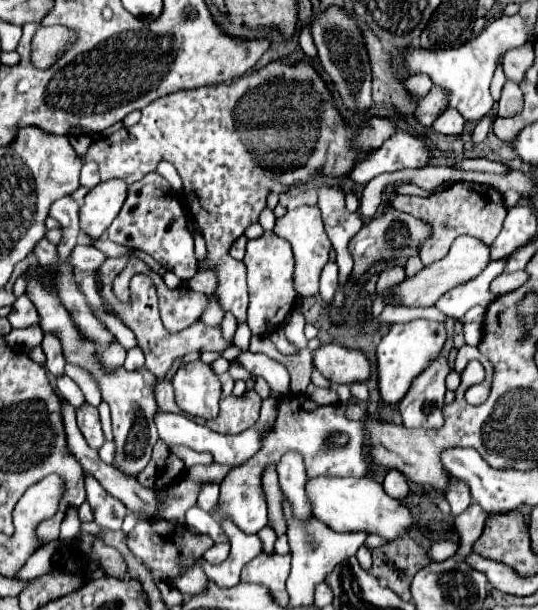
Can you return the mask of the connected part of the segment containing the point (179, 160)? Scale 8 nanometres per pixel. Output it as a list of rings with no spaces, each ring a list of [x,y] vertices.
[[[302,60],[302,62],[296,64],[296,66],[288,66],[288,64],[282,64],[282,62],[270,62],[270,64],[266,64],[264,68],[260,68],[260,70],[250,70],[250,72],[246,72],[244,76],[240,76],[240,78],[228,82],[228,84],[214,84],[214,86],[202,86],[202,88],[194,88],[194,90],[182,90],[182,92],[174,92],[174,94],[170,94],[170,96],[162,96],[162,98],[150,102],[146,108],[142,108],[142,118],[140,118],[140,122],[138,122],[136,126],[132,126],[132,128],[120,128],[118,132],[106,136],[106,138],[94,140],[94,142],[90,144],[90,148],[88,148],[88,152],[82,154],[80,158],[82,158],[84,164],[86,164],[86,162],[96,162],[96,164],[98,164],[100,180],[122,178],[122,180],[126,180],[126,184],[134,184],[134,182],[142,180],[142,176],[150,174],[150,172],[158,166],[158,162],[162,162],[162,160],[170,162],[170,164],[178,170],[178,174],[180,174],[180,178],[182,178],[182,184],[184,184],[184,196],[186,196],[190,214],[194,216],[196,224],[200,226],[202,236],[206,238],[208,254],[206,254],[205,261],[198,264],[198,270],[214,270],[216,280],[218,280],[218,286],[216,286],[214,296],[216,296],[218,304],[222,306],[224,312],[230,312],[230,314],[236,318],[238,324],[242,324],[242,322],[246,322],[246,308],[248,308],[246,266],[244,266],[244,262],[238,262],[238,260],[234,260],[234,258],[230,256],[230,246],[234,244],[234,240],[236,240],[240,234],[244,234],[244,230],[246,230],[250,224],[258,222],[260,212],[266,208],[266,196],[272,192],[272,184],[276,182],[276,184],[282,184],[282,186],[292,188],[292,186],[296,186],[296,184],[300,184],[300,182],[310,182],[316,174],[336,176],[336,178],[340,178],[340,176],[350,176],[350,172],[352,172],[352,168],[354,168],[358,156],[370,154],[370,152],[378,150],[394,132],[396,132],[396,124],[394,124],[390,118],[384,118],[384,116],[374,116],[374,118],[362,122],[362,126],[348,124],[348,122],[338,114],[338,108],[336,108],[336,102],[334,102],[334,98],[332,98],[332,92],[330,92],[330,88],[328,88],[328,84],[326,84],[322,78],[316,76],[316,70],[312,70],[312,66],[310,66],[308,60]]]

